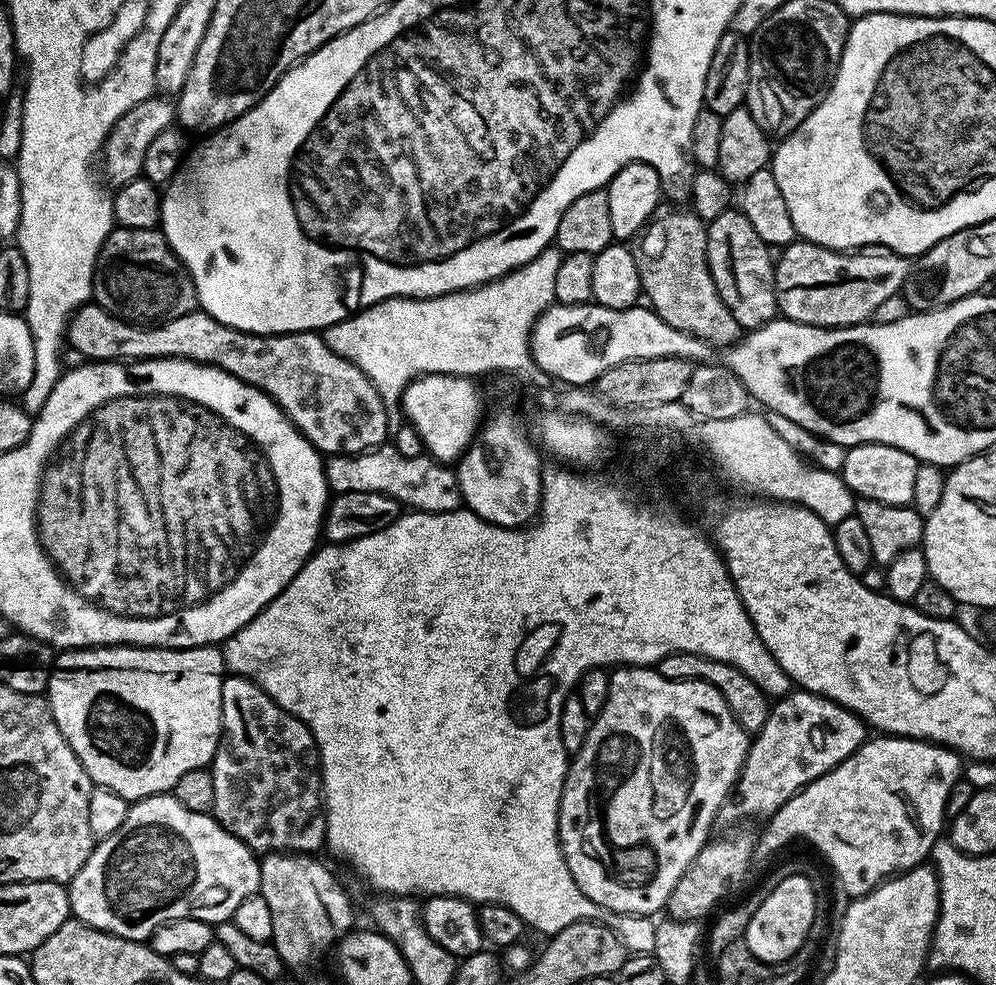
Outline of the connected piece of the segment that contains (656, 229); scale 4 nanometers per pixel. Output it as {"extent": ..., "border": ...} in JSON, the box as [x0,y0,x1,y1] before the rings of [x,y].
{"extent":[635,216,742,350],"border":[[[697,216],[692,219],[692,234],[694,256],[662,256],[668,244],[666,228],[662,222],[653,220],[645,224],[638,237],[640,248],[635,249],[640,287],[646,300],[648,296],[647,303],[652,311],[658,314],[658,318],[662,318],[662,322],[674,330],[682,330],[694,338],[704,340],[713,349],[727,350],[742,339],[742,329],[738,322],[734,322],[734,314],[726,310],[726,302],[722,302],[714,286],[706,254],[708,229],[705,221],[699,220]]]}

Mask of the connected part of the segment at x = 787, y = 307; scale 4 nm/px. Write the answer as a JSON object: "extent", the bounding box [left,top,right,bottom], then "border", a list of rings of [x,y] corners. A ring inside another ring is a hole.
{"extent":[776,238,913,328],"border":[[[799,238],[792,241],[779,253],[776,265],[776,306],[779,315],[799,324],[809,324],[819,328],[849,328],[852,324],[871,321],[874,310],[886,302],[886,298],[897,295],[903,289],[910,274],[913,261],[897,252],[885,251],[884,256],[867,256],[864,250],[837,250],[824,248],[821,244],[811,244]]]}

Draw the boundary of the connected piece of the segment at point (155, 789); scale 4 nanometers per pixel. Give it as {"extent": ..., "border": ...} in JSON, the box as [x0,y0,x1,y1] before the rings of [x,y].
{"extent":[46,646,226,802],"border":[[[105,646],[103,648],[82,648],[64,650],[55,657],[54,667],[48,677],[46,699],[54,722],[58,722],[58,730],[62,730],[62,738],[74,750],[74,754],[82,762],[86,774],[93,785],[114,790],[129,802],[145,800],[148,796],[162,796],[171,793],[173,786],[182,778],[182,774],[190,774],[190,770],[208,768],[212,756],[220,745],[220,723],[222,722],[222,686],[226,669],[224,653],[219,647],[203,648],[141,648],[139,646]]]}

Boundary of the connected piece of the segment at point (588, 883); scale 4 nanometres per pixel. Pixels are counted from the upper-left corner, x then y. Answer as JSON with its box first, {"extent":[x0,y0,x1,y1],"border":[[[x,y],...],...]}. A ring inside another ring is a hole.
{"extent":[560,666,750,916],"border":[[[620,666],[611,673],[612,681],[610,682],[610,694],[606,698],[606,706],[600,711],[599,716],[591,721],[588,737],[582,746],[582,750],[575,753],[574,763],[571,765],[571,774],[564,780],[564,789],[562,790],[562,798],[560,799],[560,848],[564,852],[566,858],[566,866],[570,870],[570,874],[574,878],[574,882],[578,886],[578,890],[582,890],[582,894],[586,898],[590,898],[595,904],[601,904],[602,907],[610,912],[618,912],[630,916],[646,916],[656,914],[656,911],[663,909],[667,905],[670,898],[670,890],[674,890],[674,886],[678,886],[678,878],[682,878],[682,874],[694,862],[694,858],[698,858],[698,854],[704,849],[705,844],[709,843],[712,832],[712,819],[720,812],[720,807],[724,804],[724,799],[730,796],[738,783],[738,777],[741,768],[744,766],[744,758],[748,755],[748,745],[750,743],[749,733],[745,732],[743,726],[734,718],[732,708],[726,702],[726,698],[722,698],[722,694],[714,687],[713,684],[707,684],[701,680],[671,680],[662,675],[655,667],[652,666]],[[676,743],[676,748],[648,748],[651,744],[672,744]]]}

